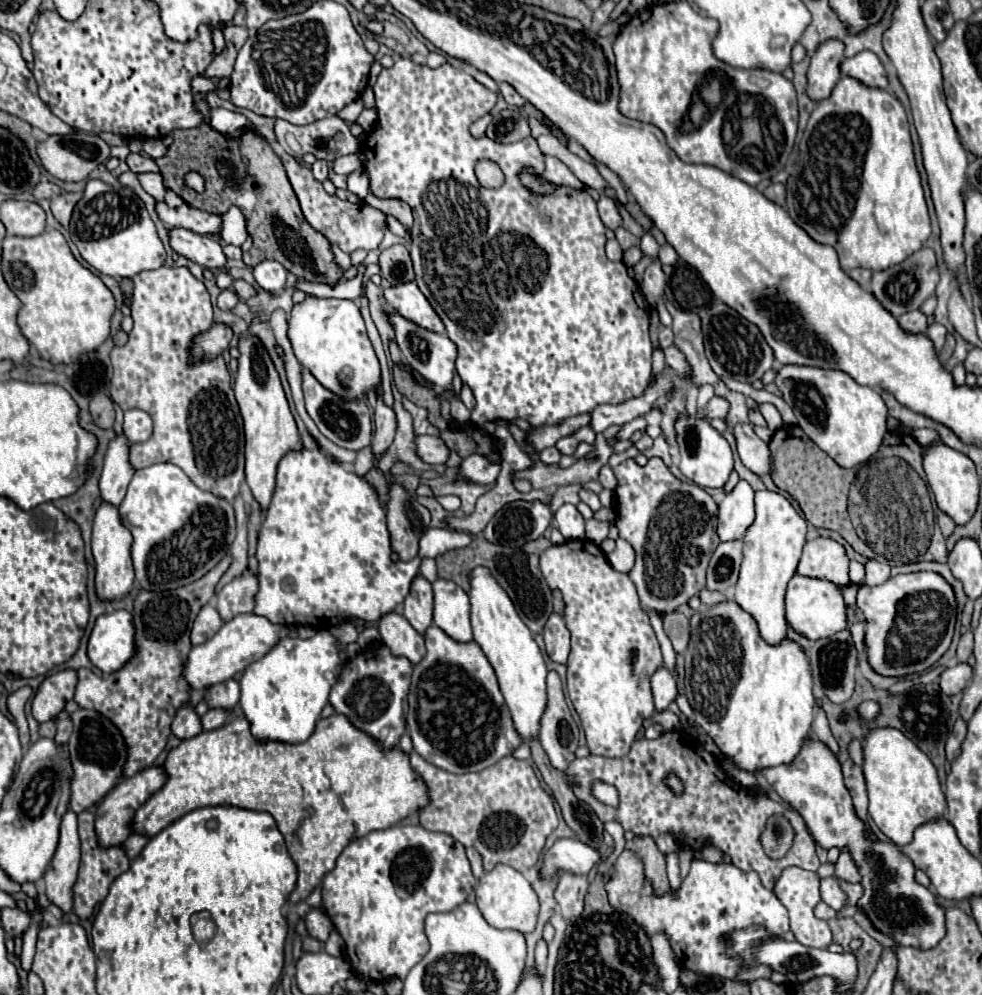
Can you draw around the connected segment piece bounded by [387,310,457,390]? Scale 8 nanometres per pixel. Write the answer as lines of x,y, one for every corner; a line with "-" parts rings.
389,312
387,314
389,324
395,328
395,342
401,348
405,360
411,364
411,368
423,376
429,384
441,388
441,390
451,390
453,388
453,376
455,376
455,358
457,358
457,346
445,336
445,334
437,334
431,330
425,330
421,326
417,326
415,322
403,318
397,312

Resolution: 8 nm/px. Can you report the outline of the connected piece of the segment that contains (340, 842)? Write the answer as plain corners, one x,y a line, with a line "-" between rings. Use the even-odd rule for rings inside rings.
331,714
329,718
321,718
315,734
301,744
285,744
273,740
259,742
253,738
249,730
249,720
245,716
235,716
221,728
203,730
197,736
183,740
177,748
169,752
163,766
151,766
137,772
131,778
123,778
97,806
95,830
99,834
101,846
123,844
131,836
131,830
155,836
177,818
203,806
231,804
249,810
265,810
277,820
277,826
285,836
289,854
299,868
297,886
291,894
293,902
305,900
311,894
311,890
315,890
321,884
323,876
335,868
335,860
341,854
341,850
351,842
351,836
361,838
373,830
389,828
407,818
409,814
423,810
429,804
427,784
411,768
409,754
405,754
401,748
383,750
379,740
355,728
343,714

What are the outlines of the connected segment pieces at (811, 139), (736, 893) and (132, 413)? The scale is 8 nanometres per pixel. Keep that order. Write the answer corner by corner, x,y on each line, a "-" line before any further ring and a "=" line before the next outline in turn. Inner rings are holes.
831,38
821,42
811,56
807,94
809,98
821,102
807,122
803,140
799,144
799,162
787,180
787,212
811,238
837,250
843,270
859,266
869,270
885,270
923,248
931,236
929,212
921,188
921,176
915,166
905,108
887,90
869,88
851,76
841,76
839,66
845,58
843,50
845,44
837,38
=
623,850
613,864
611,876
605,882
609,904
629,914
647,936
665,934
679,964
691,964
699,974
735,978
743,968
743,960
725,954
727,938
733,930
763,926
767,932
783,934
789,930
787,908
767,890
757,872
741,872
733,864
711,864
705,860
693,860
691,870
685,876
679,890
655,894
651,882
645,878
643,862
633,850
=
127,410
125,412
123,432
125,432
125,436
129,438
131,444
149,440
151,428
153,428
153,422
151,422
147,412
143,412
143,410

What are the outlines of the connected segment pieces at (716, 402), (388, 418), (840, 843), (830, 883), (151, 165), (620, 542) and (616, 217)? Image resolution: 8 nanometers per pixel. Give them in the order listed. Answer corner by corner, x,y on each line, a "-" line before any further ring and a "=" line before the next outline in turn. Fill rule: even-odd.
713,396
705,406
705,414
709,418
725,418
729,412
729,402
723,396
=
381,384
377,386
375,394
377,394
377,406
375,406
373,450
375,450
377,456
383,456
387,452
387,448
391,446
391,442
393,442
397,420
395,420
395,412
383,402
383,388
381,388
=
805,738
801,752
789,766
781,764
773,768
761,768
757,774
763,776
765,782
803,816
817,844
821,844
825,850
831,846
849,848
855,864
861,870
861,884
865,890
857,904
863,908
877,930
891,934
897,946
915,946
923,950
935,946
943,938
943,908
937,904
931,890
915,882
915,866
905,854
901,854
893,844
867,840
865,824
857,818
849,790
843,784
841,764
827,744
=
833,876
821,880
821,900
833,910
841,910
847,906
847,894
841,890
839,882
=
129,154
127,164
129,164
131,172
153,172
153,170
157,170
157,164
151,158
143,158
139,154
=
617,538
616,552
617,556
615,556
615,558
617,558
617,560
625,560
625,566
623,565
623,568
617,568
617,570
619,570
619,572
629,572
635,562
635,552
631,550
631,544
625,542
622,538
=
599,196
599,202
597,202
597,210
599,210
599,218
603,220
603,224
611,230
617,230
621,226
621,214
615,206
615,202
609,198
609,196

